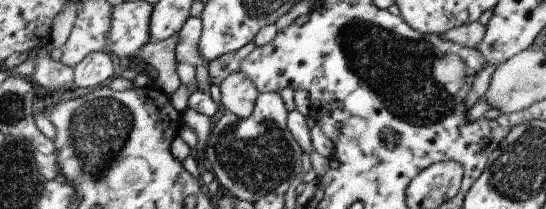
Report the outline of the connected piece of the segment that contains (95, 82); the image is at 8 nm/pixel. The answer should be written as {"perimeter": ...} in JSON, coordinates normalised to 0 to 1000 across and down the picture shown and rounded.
{"perimeter":[[[168,249],[139,316],[136,416],[172,431],[183,421],[183,402],[190,402],[194,383],[209,378],[214,354],[212,306],[196,254]]]}

